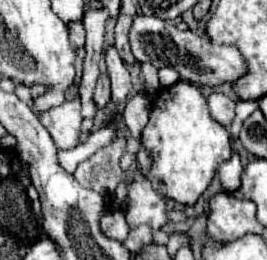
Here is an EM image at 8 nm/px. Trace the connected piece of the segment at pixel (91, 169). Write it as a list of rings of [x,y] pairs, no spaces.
[[[118,119],[116,125],[118,125],[116,141],[100,151],[96,151],[84,163],[80,163],[74,173],[74,177],[80,185],[98,191],[108,201],[114,195],[116,185],[124,179],[124,171],[120,169],[118,161],[120,161],[120,155],[126,151],[126,135],[128,133],[126,133],[124,119]]]

